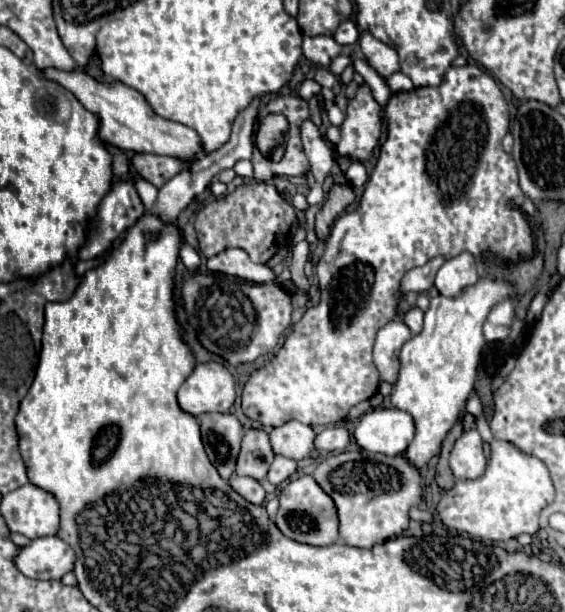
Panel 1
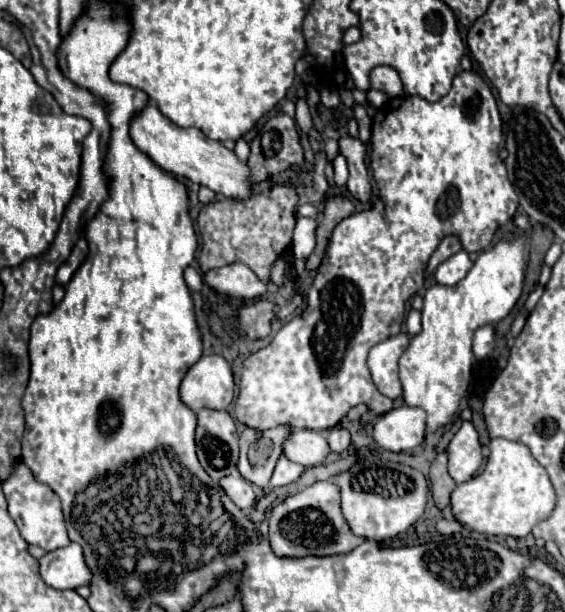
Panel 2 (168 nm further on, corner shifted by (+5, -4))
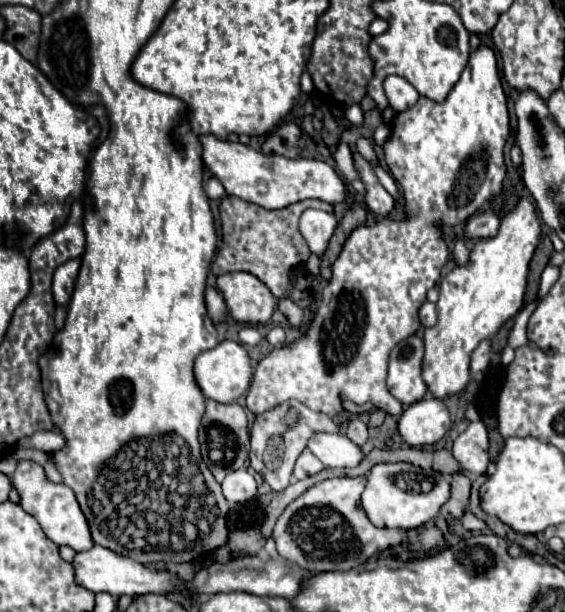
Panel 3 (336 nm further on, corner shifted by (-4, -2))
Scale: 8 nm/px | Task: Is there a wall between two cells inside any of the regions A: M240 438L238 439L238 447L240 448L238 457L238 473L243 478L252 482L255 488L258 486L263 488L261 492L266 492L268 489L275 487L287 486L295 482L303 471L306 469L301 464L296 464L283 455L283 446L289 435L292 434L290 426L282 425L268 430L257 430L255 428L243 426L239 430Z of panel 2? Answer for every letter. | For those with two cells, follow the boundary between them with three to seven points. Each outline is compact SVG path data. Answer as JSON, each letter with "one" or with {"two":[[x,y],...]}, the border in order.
{"A":{"two":[[282,455],[276,461],[272,471],[269,481],[270,488]]}}

